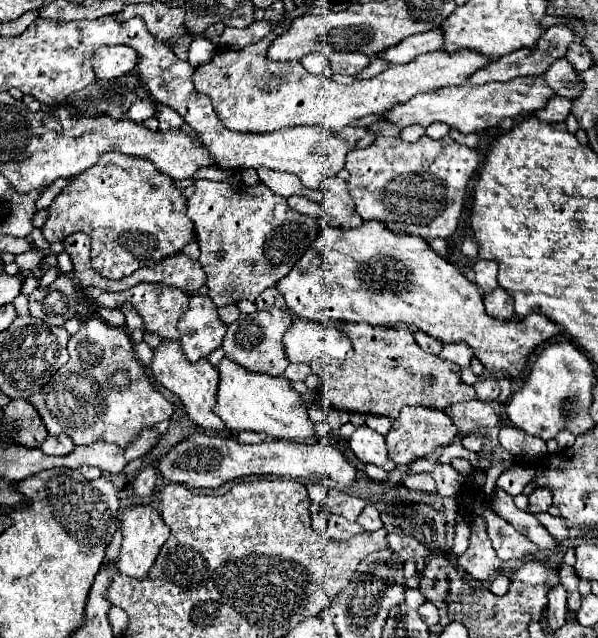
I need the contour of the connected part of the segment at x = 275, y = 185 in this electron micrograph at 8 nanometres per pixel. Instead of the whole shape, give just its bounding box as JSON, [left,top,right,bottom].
[256,168,322,203]

